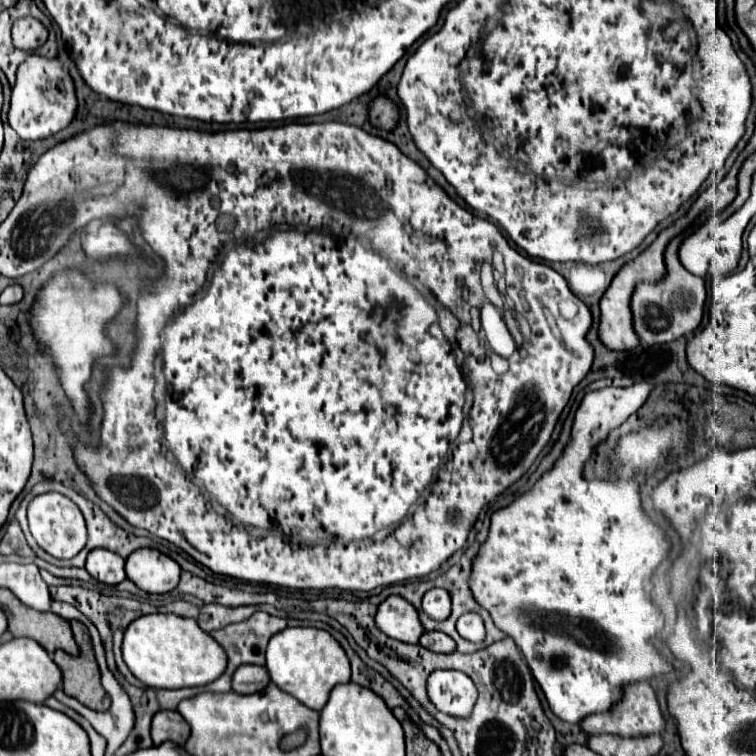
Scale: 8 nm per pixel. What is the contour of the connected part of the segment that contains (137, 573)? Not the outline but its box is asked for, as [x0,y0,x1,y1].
[127,549,183,593]

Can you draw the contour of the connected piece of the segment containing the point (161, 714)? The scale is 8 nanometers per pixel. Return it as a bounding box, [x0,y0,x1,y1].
[151,711,189,745]

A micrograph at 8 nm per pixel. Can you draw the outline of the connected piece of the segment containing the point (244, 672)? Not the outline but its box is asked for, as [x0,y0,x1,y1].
[233,665,269,693]

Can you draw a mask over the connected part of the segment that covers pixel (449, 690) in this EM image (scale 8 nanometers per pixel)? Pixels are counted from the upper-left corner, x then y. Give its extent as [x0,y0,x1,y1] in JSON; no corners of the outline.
[427,669,477,719]

